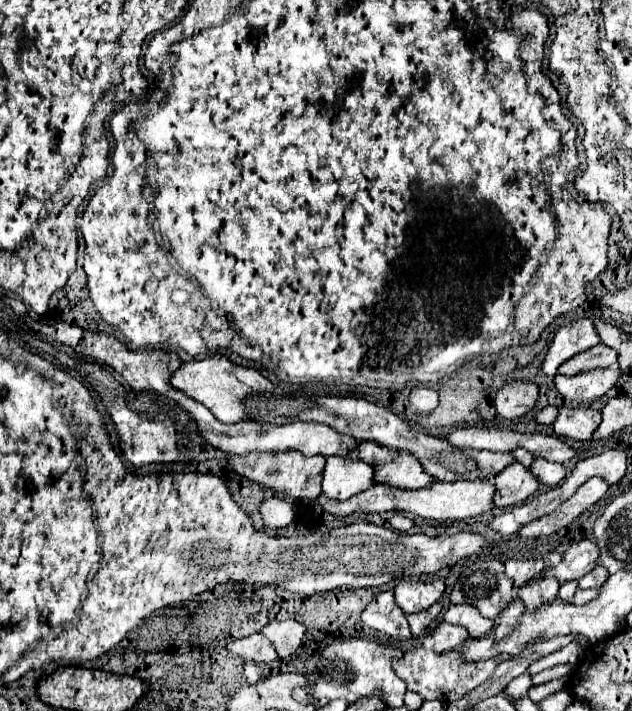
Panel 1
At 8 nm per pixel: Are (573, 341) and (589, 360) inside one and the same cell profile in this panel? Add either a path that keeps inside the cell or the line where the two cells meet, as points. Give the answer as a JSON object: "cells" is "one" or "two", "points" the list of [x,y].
{"cells":"two","points":[[558,373],[558,368],[564,362],[576,357],[576,354],[585,352],[601,343]]}

